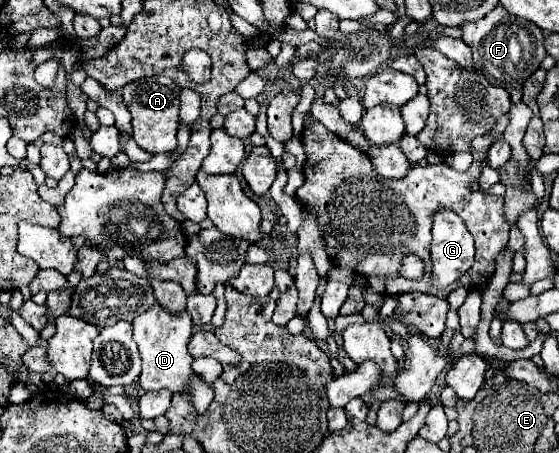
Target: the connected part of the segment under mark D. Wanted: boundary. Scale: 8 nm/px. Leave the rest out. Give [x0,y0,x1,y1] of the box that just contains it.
[132,303,196,393]

